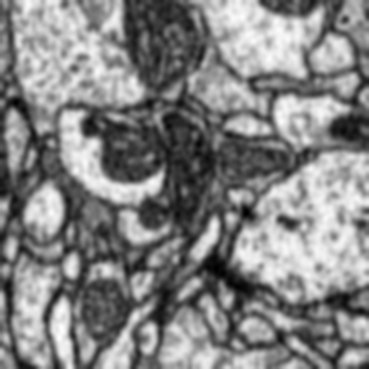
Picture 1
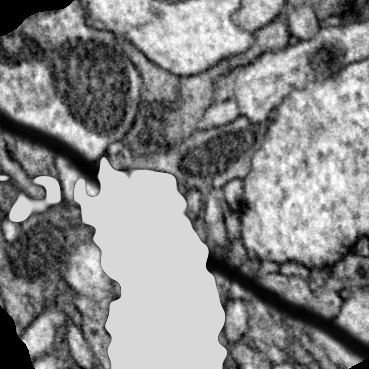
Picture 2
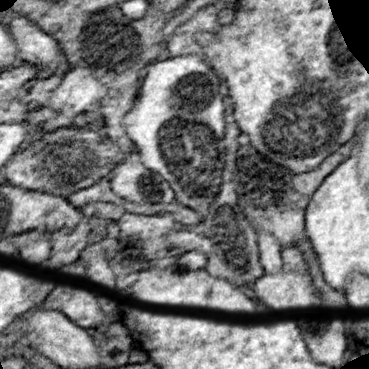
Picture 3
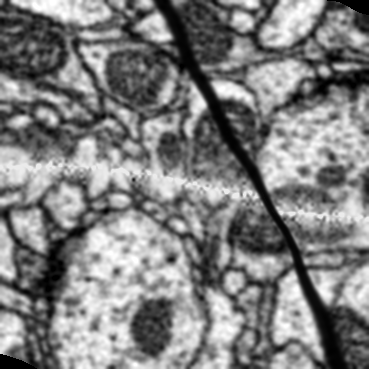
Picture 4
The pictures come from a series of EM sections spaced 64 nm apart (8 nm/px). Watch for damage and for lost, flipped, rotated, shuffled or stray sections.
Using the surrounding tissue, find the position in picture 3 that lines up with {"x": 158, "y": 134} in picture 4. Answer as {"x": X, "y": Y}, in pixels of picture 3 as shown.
{"x": 134, "y": 184}

